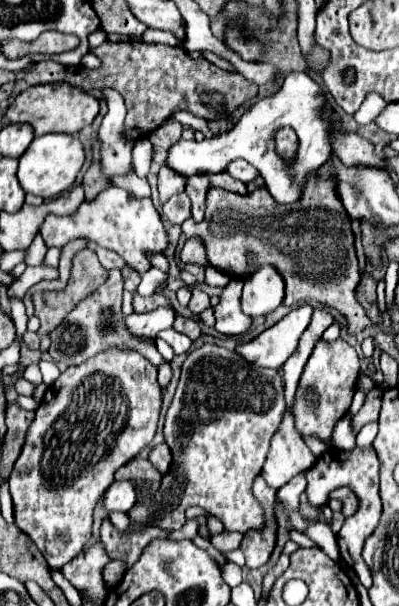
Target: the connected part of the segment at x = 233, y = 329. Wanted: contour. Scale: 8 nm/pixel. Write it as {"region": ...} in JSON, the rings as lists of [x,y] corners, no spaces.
{"region":[[[232,279],[220,295],[220,303],[214,307],[216,315],[216,331],[224,335],[240,335],[244,333],[252,319],[242,313],[240,309],[240,293],[242,293],[242,281]]]}

